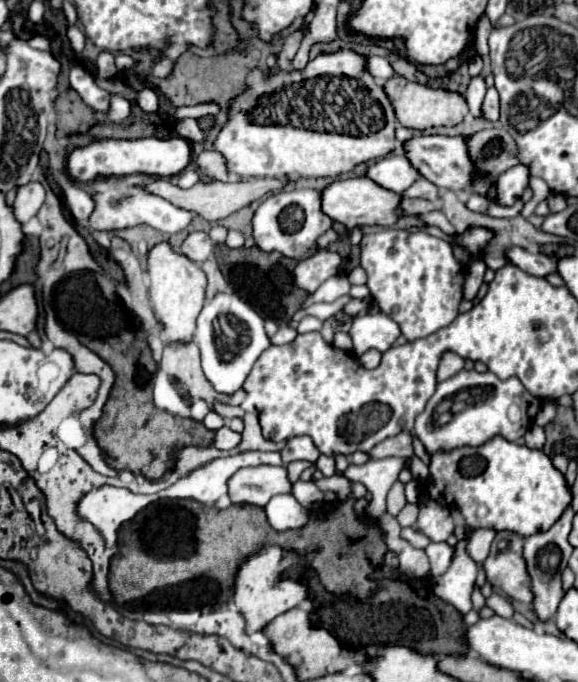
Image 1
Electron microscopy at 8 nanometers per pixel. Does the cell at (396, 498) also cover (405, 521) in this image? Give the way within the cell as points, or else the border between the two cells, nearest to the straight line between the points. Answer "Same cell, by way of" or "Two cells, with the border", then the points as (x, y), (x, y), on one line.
Two cells, with the border (396, 516), (399, 515), (399, 513), (403, 510), (403, 507), (405, 507), (405, 505), (407, 505), (408, 502)

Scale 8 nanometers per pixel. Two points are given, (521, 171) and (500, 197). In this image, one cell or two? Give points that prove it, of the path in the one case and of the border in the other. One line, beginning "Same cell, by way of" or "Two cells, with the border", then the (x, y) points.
Same cell, by way of (501, 190)

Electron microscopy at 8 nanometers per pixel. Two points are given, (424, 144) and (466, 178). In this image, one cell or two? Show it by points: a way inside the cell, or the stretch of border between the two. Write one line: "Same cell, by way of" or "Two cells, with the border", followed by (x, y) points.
Same cell, by way of (447, 144), (466, 172)

